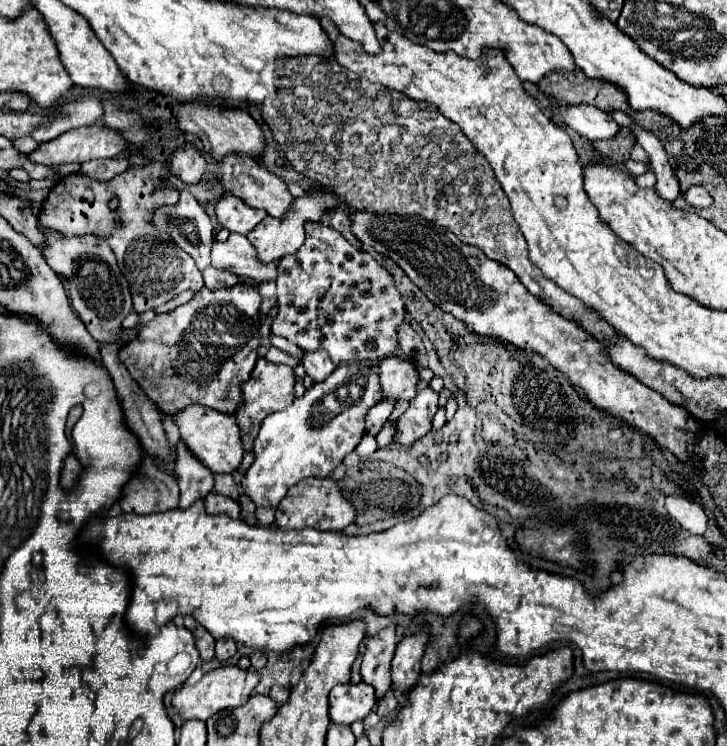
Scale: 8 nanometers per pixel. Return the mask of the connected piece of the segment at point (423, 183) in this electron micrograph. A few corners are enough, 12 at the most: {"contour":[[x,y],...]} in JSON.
{"contour":[[328,57],[260,111],[348,209],[416,213],[616,335],[528,259],[490,163],[434,105]]}

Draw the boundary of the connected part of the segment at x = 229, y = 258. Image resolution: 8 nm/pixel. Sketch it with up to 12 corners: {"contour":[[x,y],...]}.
{"contour":[[232,233],[214,241],[212,265],[250,277],[276,279],[278,261],[260,263],[252,243]]}

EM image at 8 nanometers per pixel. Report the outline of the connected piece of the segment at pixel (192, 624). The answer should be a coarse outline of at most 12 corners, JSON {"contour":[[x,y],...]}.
{"contour":[[192,617],[184,625],[194,633],[202,661],[214,659],[214,637]]}

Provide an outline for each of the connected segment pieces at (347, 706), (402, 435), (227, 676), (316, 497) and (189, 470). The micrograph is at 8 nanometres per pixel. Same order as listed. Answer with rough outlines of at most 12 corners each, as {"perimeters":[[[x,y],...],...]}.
{"perimeters":[[[336,685],[330,719],[352,725],[376,705],[374,687]],[[426,381],[398,419],[396,443],[414,443],[432,429],[438,393]],[[224,665],[196,685],[174,691],[172,705],[186,719],[206,721],[240,707],[260,673]],[[304,479],[276,509],[280,529],[342,531],[354,507],[332,479]],[[182,441],[180,509],[212,491],[214,475]]]}

